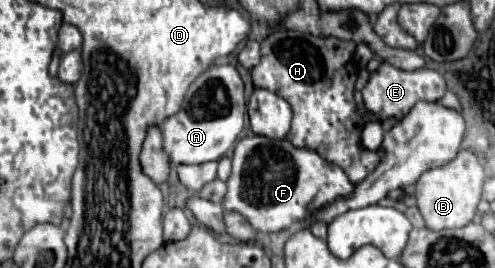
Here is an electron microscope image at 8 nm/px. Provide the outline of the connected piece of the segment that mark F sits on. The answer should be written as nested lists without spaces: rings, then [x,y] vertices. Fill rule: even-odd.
[[[261,135],[245,137],[237,143],[233,153],[233,171],[227,179],[227,195],[225,195],[225,209],[241,213],[257,231],[281,231],[291,227],[293,223],[303,221],[313,211],[321,209],[323,205],[335,201],[337,197],[349,195],[353,191],[353,185],[341,173],[339,167],[333,163],[325,163],[325,159],[313,151],[313,149],[297,149],[287,139],[275,141]]]

